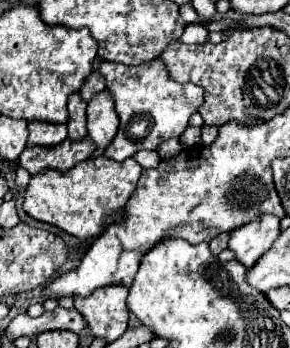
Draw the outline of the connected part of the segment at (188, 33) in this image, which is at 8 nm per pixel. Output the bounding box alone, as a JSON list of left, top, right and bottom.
[180,25,208,43]

